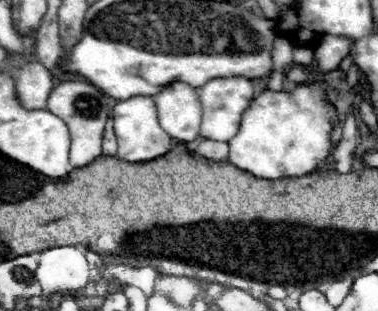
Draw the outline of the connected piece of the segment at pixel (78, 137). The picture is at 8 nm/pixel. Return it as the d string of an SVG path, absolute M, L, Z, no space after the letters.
M65 80L59 82L47 102L47 110L53 112L55 116L63 118L63 122L69 128L71 134L71 152L69 152L69 164L73 168L87 166L93 162L97 156L101 156L101 138L103 138L103 126L109 118L109 100L103 92L99 92L93 84L89 82L79 82L79 80Z

